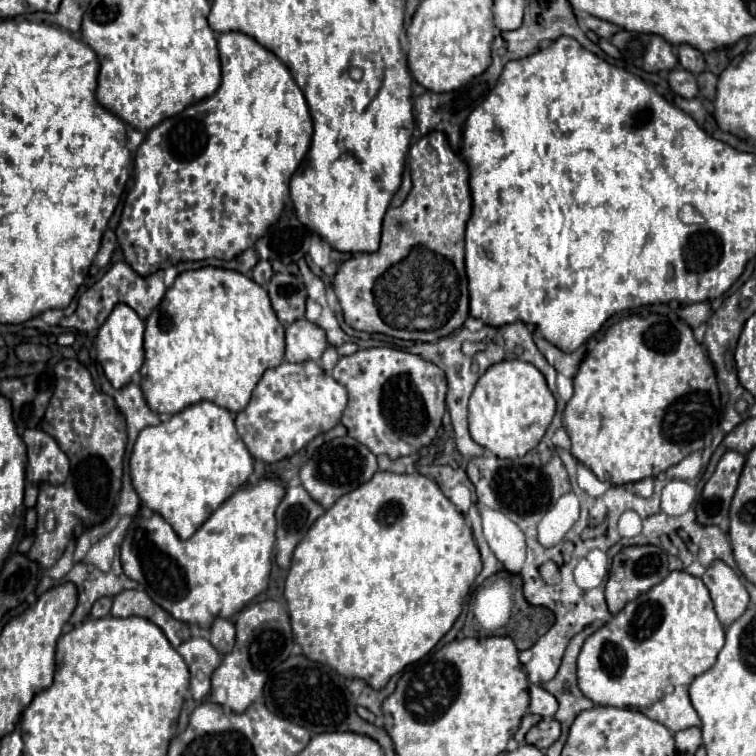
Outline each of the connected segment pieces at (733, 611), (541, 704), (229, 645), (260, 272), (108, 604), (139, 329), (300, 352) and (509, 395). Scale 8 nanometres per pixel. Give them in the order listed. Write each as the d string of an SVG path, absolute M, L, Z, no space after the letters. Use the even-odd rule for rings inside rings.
M722 561L712 563L706 569L702 581L710 591L716 615L724 627L734 623L734 619L738 619L738 615L746 611L750 603L748 591L738 579L738 575L726 563Z
M530 685L530 707L528 707L530 713L548 717L548 715L554 715L556 709L558 709L558 703L552 693L548 693L538 685Z
M216 619L210 629L210 643L218 653L230 653L234 649L236 629L234 623L228 619Z
M258 261L256 267L252 269L252 279L258 285L266 285L272 279L272 275L274 275L274 271L272 271L272 265L268 261Z
M102 597L102 599L98 599L98 601L94 603L90 615L96 617L96 619L100 619L100 617L110 615L110 609L112 609L112 599L110 599L110 597Z
M122 303L116 305L112 315L98 329L96 351L98 351L98 361L104 369L104 375L108 377L112 387L114 389L126 387L132 381L132 375L138 373L144 363L144 321L128 305L122 305Z
M298 319L286 327L286 361L318 361L328 347L326 335L320 327L306 319Z
M500 361L492 365L476 383L468 405L468 425L472 439L500 459L522 457L532 451L556 413L556 399L544 375L526 361Z

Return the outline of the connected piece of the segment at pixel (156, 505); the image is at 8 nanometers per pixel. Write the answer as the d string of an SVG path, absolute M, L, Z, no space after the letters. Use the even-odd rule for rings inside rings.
M200 401L176 413L168 423L142 429L130 455L129 471L140 501L162 515L180 539L190 539L248 481L254 459L236 431L232 413L210 401Z

